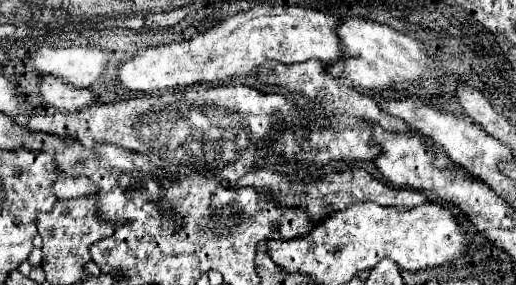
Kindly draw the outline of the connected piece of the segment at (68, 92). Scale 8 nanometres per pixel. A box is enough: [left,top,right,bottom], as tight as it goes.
[41,77,97,111]

